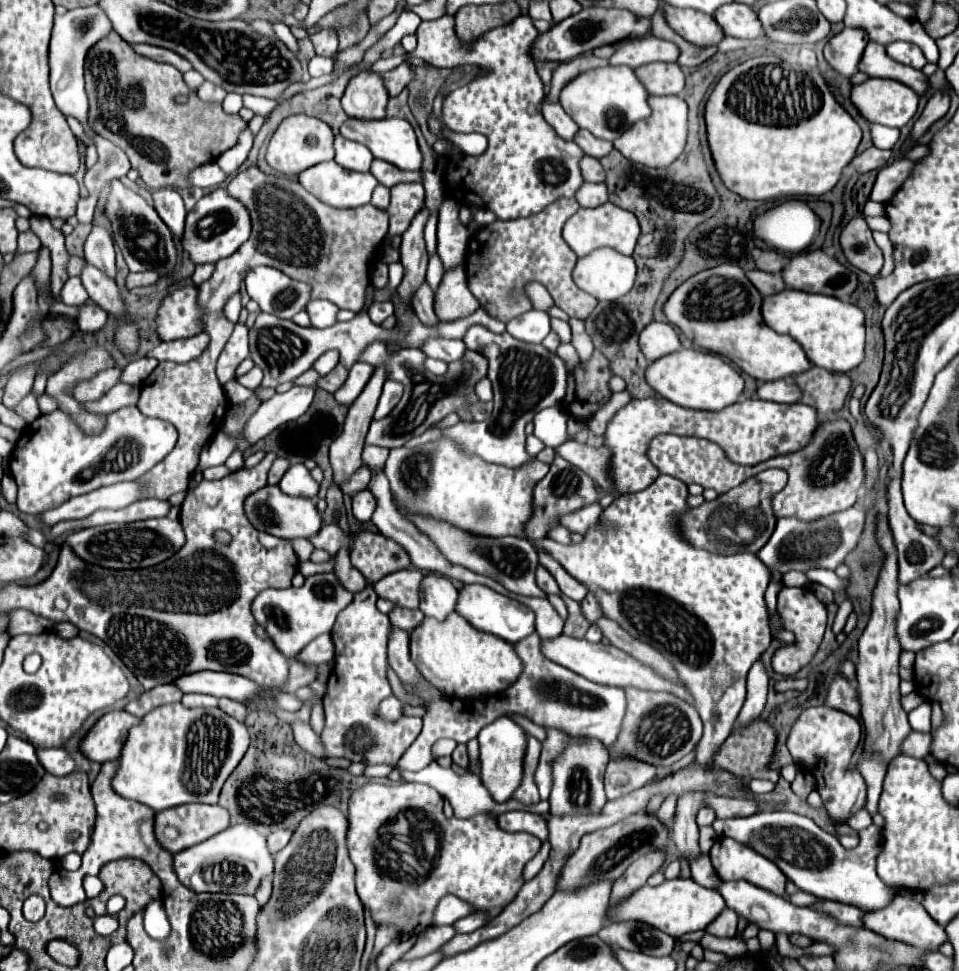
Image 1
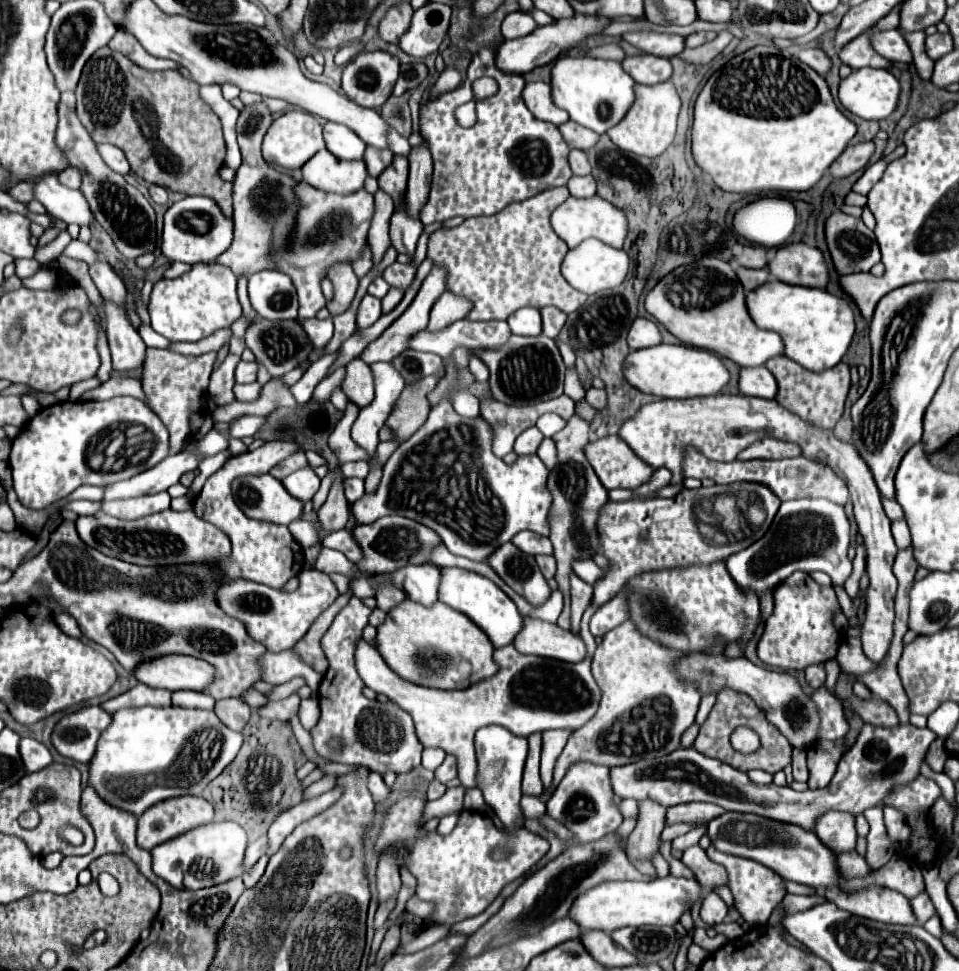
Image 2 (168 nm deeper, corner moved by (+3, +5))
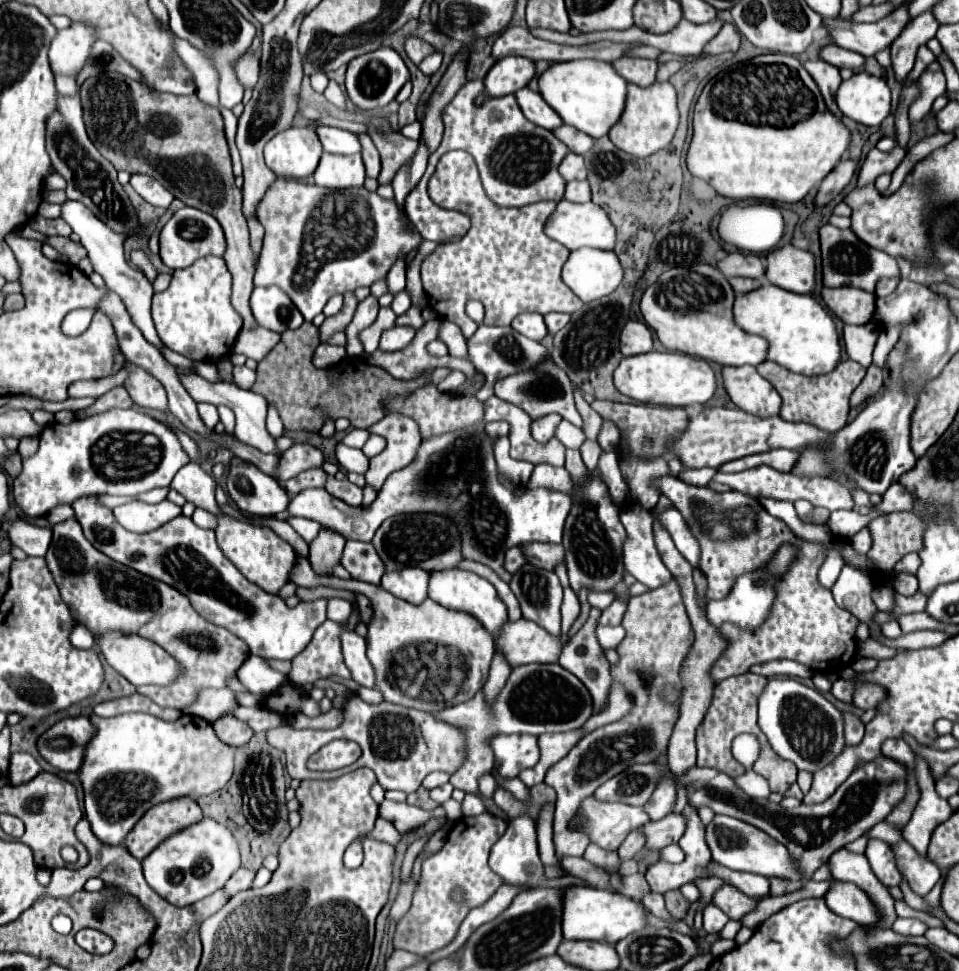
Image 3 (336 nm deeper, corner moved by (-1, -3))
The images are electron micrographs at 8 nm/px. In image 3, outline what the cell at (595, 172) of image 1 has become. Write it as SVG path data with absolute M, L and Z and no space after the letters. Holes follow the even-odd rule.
M568 153L566 159L562 161L560 165L560 175L566 179L566 181L584 181L586 179L586 167L584 167L584 159L576 153Z

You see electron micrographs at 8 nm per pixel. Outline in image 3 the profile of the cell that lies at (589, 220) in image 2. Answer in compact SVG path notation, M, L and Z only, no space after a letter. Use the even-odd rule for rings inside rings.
M562 199L558 203L556 211L546 221L544 231L546 231L546 235L550 239L562 243L570 251L580 249L580 247L594 247L594 249L612 251L614 245L616 245L616 227L612 225L612 221L606 215L606 211L600 205L592 203L592 201L590 203L572 203L572 201Z

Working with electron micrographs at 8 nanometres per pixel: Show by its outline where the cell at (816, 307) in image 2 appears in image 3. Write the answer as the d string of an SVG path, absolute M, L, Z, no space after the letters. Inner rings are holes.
M764 283L764 287L736 297L736 323L748 333L756 333L768 339L768 359L786 367L792 373L806 377L826 375L840 363L840 335L834 317L812 297L788 293L776 285Z

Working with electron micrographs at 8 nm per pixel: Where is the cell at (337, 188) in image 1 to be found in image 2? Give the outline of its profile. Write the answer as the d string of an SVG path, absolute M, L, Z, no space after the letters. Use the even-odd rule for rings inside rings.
M328 149L318 151L304 167L302 167L304 181L312 187L330 193L354 193L364 187L364 179L368 177L366 165L362 159L356 161L342 161L336 159Z

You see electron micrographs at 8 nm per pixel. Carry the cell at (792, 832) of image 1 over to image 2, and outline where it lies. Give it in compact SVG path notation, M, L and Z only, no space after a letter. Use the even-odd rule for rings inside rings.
M724 813L708 823L708 837L718 851L758 861L768 869L780 873L782 879L804 883L810 887L830 887L840 883L834 853L820 843L816 833L804 831L796 825L772 821L750 813Z

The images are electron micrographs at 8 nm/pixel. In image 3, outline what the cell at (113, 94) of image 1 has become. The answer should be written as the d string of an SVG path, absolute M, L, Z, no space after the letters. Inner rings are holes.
M100 73L86 79L80 87L80 99L84 107L84 123L90 141L96 149L118 169L128 173L142 173L154 177L162 183L176 199L184 201L190 207L210 213L218 219L224 229L228 249L224 253L224 261L228 271L234 277L234 291L232 291L232 305L242 315L244 327L252 327L256 321L250 313L250 293L252 293L252 277L254 277L254 253L250 249L248 239L248 225L242 215L242 191L234 185L232 175L232 161L224 137L222 115L216 107L202 103L196 95L172 95L172 93L158 93L152 87L138 83L130 77L120 73Z

